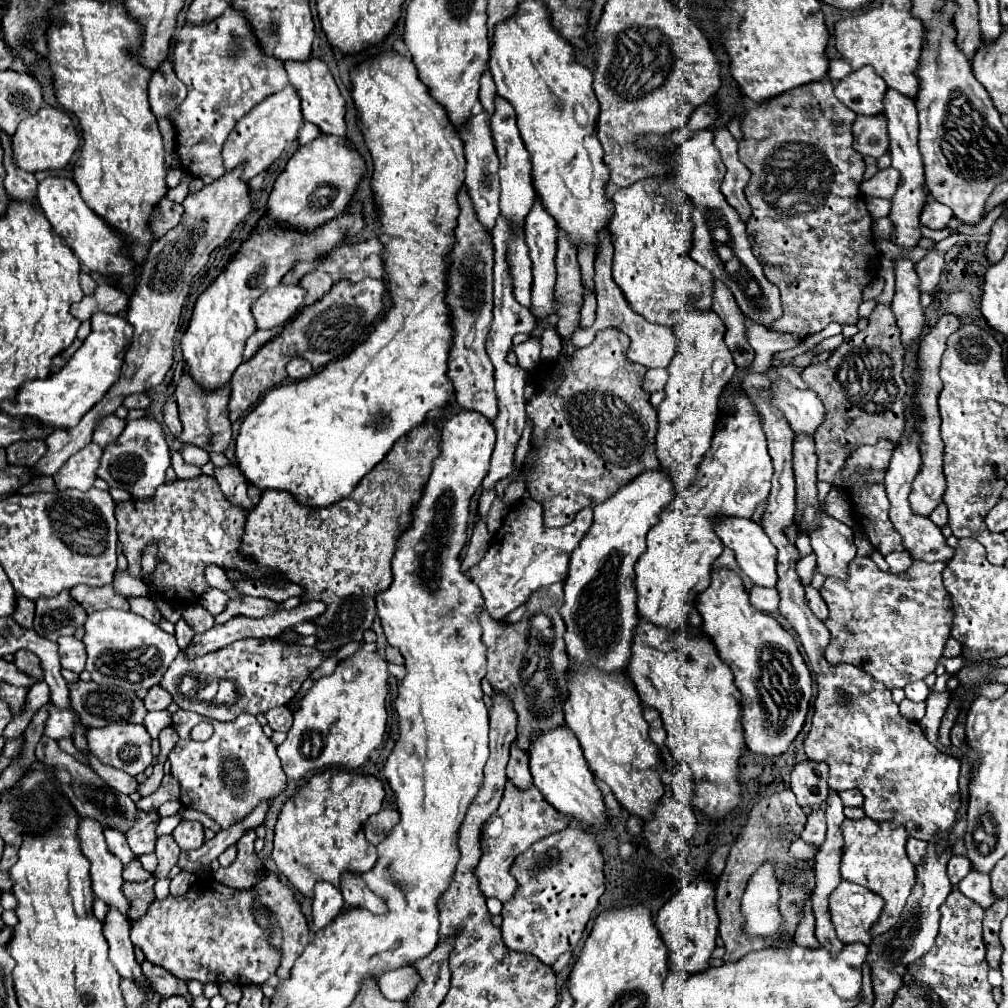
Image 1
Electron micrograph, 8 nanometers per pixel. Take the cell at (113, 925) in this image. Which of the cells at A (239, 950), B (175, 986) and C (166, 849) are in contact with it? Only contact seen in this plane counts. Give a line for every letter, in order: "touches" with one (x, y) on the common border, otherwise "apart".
A: touches (130, 936)
B: touches (145, 977)
C: apart

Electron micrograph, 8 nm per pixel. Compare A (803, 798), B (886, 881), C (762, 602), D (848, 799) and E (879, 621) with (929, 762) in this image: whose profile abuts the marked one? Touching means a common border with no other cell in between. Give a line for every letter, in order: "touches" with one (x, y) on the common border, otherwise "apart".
A: touches (828, 769)
B: touches (901, 824)
C: touches (779, 597)
D: touches (859, 792)
E: touches (850, 664)

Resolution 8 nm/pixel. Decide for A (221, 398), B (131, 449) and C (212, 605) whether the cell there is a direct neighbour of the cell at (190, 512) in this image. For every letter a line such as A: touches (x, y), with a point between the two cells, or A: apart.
A: apart
B: touches (154, 494)
C: touches (202, 593)

